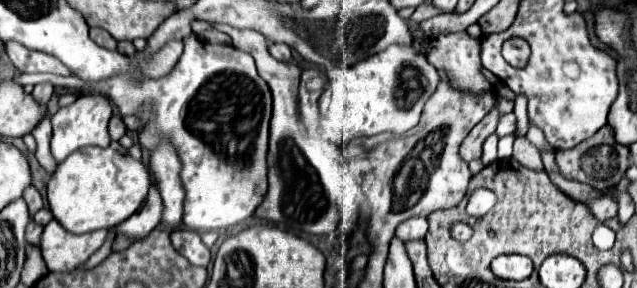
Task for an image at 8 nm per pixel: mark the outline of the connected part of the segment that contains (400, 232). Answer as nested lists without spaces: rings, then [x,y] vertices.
[[[419,216],[419,218],[409,218],[405,220],[401,226],[397,226],[397,236],[403,240],[403,242],[409,242],[409,240],[419,240],[419,238],[425,238],[427,234],[427,216]]]

